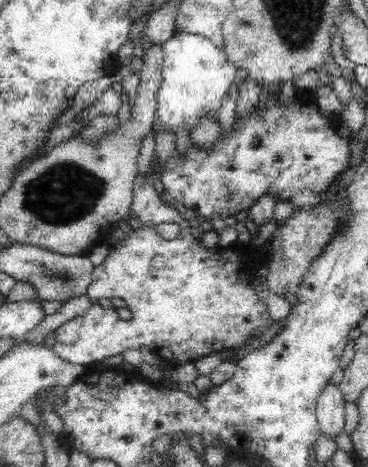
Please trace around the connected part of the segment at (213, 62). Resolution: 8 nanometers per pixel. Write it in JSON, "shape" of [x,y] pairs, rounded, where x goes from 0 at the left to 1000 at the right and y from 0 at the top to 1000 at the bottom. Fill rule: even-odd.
{"shape":[[[478,64],[451,86],[443,101],[438,180],[424,193],[424,233],[410,278],[418,291],[427,291],[427,283],[457,283],[476,296],[486,283],[511,283],[519,289],[546,257],[557,257],[568,248],[595,253],[601,231],[606,231],[606,214],[617,210],[622,191],[641,171],[647,148],[614,128],[609,111],[579,88],[552,75]]]}

